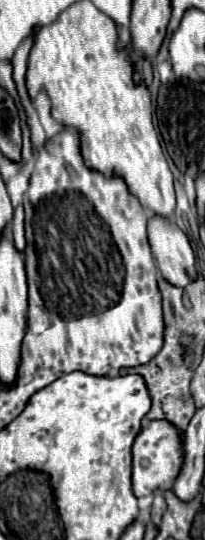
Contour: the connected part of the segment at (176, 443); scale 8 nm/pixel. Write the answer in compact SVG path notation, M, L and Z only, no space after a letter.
M154 419L148 421L138 437L134 439L132 445L132 489L136 497L144 497L144 495L152 495L152 491L160 489L172 489L174 479L178 477L180 469L184 463L184 443L180 439L178 429L166 421L166 419Z

